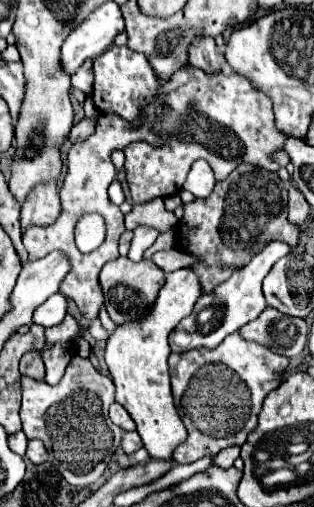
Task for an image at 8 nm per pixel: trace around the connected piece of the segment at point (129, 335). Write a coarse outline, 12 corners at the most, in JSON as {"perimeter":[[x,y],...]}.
{"perimeter":[[168,273],[152,311],[106,345],[116,401],[154,459],[186,429],[170,393],[168,335],[200,295]]}

